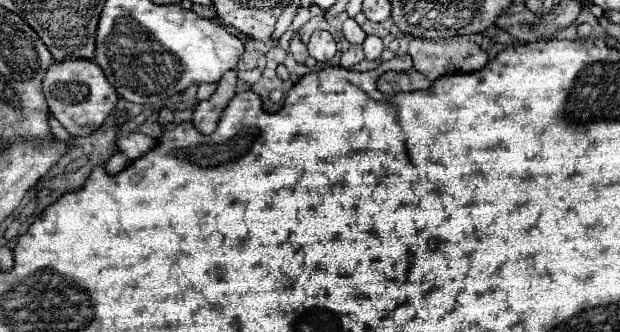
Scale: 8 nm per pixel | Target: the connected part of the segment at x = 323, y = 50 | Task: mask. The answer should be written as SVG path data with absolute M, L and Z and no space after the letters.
M315 31L307 43L309 55L317 61L329 61L337 53L337 43L331 33L327 31Z

